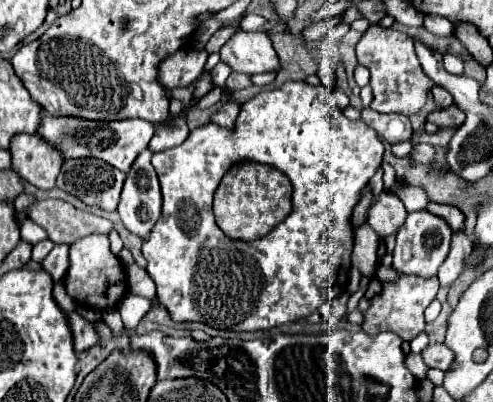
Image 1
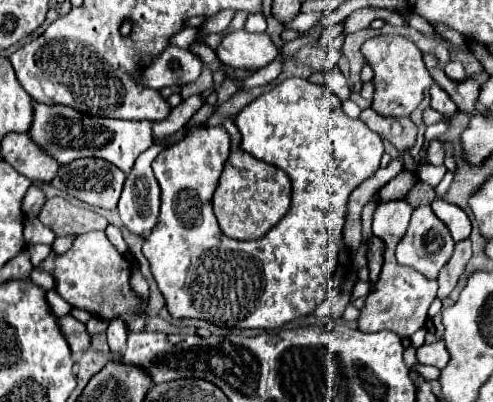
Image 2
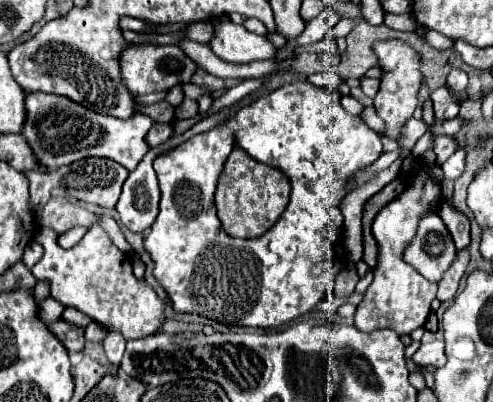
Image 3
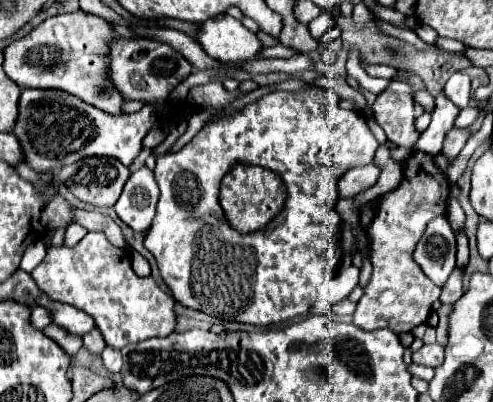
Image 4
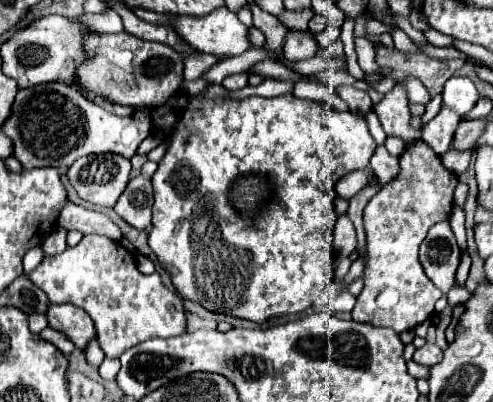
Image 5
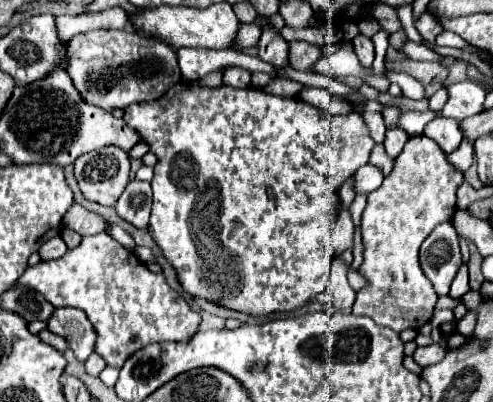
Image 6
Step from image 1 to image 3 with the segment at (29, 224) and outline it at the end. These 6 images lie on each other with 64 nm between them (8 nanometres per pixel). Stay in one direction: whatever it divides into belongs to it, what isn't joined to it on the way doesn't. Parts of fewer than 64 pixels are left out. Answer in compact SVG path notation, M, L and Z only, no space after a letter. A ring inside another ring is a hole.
M92 226L86 236L70 250L64 250L56 242L58 234L50 228L40 228L36 240L44 248L42 260L32 268L36 280L50 284L50 296L64 306L72 306L88 314L106 332L120 332L126 342L140 340L162 330L166 322L166 300L162 300L154 288L134 276L130 258L120 252L100 226Z

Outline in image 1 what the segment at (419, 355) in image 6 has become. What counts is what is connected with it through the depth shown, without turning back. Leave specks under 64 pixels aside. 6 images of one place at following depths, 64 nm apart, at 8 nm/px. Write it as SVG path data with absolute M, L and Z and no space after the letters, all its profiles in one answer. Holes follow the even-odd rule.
M430 344L426 350L422 350L422 358L426 366L440 368L440 370L448 370L454 360L452 350L448 350L446 344Z

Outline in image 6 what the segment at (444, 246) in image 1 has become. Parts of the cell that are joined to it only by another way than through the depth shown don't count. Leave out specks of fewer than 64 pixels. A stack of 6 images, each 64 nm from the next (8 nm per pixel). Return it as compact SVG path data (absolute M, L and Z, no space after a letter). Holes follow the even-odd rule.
M444 222L432 230L432 234L420 246L420 266L426 278L432 282L436 294L450 292L450 284L462 266L458 234L452 222Z

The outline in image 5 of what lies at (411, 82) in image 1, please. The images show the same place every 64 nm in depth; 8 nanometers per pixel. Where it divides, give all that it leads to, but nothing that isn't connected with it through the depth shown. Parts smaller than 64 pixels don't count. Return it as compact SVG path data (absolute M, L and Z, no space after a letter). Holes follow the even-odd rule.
M396 84L396 88L388 92L380 104L374 106L374 112L378 114L380 124L388 136L398 136L406 144L420 138L420 132L410 126L408 98L406 90L400 84Z

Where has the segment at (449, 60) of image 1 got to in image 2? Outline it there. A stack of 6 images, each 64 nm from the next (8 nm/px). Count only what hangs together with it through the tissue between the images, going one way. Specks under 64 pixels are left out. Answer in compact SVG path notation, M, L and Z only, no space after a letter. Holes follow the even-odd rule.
M450 62L448 66L446 66L446 76L450 78L450 80L454 80L454 82L464 82L468 76L466 76L466 72L464 72L464 66L460 64L460 62Z

